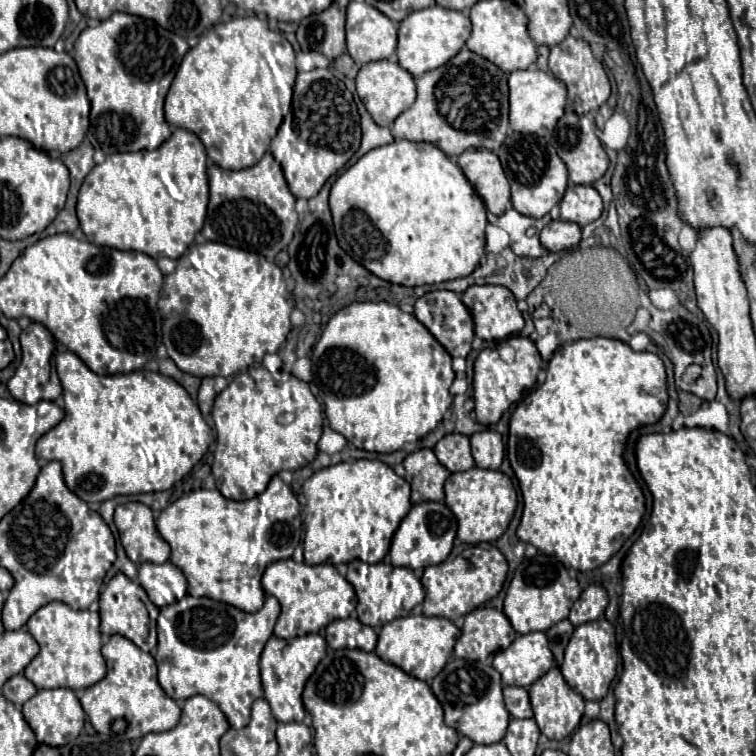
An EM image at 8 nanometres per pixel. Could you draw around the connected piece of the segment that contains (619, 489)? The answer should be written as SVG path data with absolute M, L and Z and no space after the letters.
M607 337L579 339L579 341L571 341L571 343L563 345L549 361L545 383L541 387L537 387L533 393L529 393L529 397L525 397L515 407L515 411L511 413L511 419L509 419L507 455L511 461L511 469L513 469L515 477L519 479L519 487L521 487L521 495L523 495L523 517L517 527L517 537L525 543L531 543L545 555L555 555L565 567L571 567L577 571L591 571L591 569L607 563L611 559L611 555L615 555L621 549L621 545L635 533L635 529L639 527L641 517L645 513L645 497L643 497L635 477L629 473L629 469L623 461L623 449L625 449L627 435L629 435L629 431L633 431L641 425L647 425L647 423L651 425L651 423L659 421L661 415L665 413L667 401L669 401L669 397L667 397L665 367L663 367L663 361L655 353L649 353L649 351L635 353L635 351L631 351L631 347L627 343L617 341L617 339L607 339Z

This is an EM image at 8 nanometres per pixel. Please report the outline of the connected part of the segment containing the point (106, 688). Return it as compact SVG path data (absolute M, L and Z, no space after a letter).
M109 637L101 653L107 663L107 675L99 683L87 687L79 699L97 733L115 733L121 739L131 741L151 731L169 731L179 723L181 709L161 689L157 681L157 665L149 653L137 649L127 637Z

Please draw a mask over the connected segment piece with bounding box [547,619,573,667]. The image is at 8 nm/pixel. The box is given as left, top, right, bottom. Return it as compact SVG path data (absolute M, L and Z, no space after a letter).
M565 619L565 621L559 621L557 625L553 625L549 631L547 631L547 639L549 639L549 649L557 661L557 667L561 665L563 661L563 651L565 651L565 645L569 643L573 635L573 625Z

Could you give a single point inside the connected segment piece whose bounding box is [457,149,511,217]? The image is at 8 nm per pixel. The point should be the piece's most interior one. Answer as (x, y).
(481, 167)

